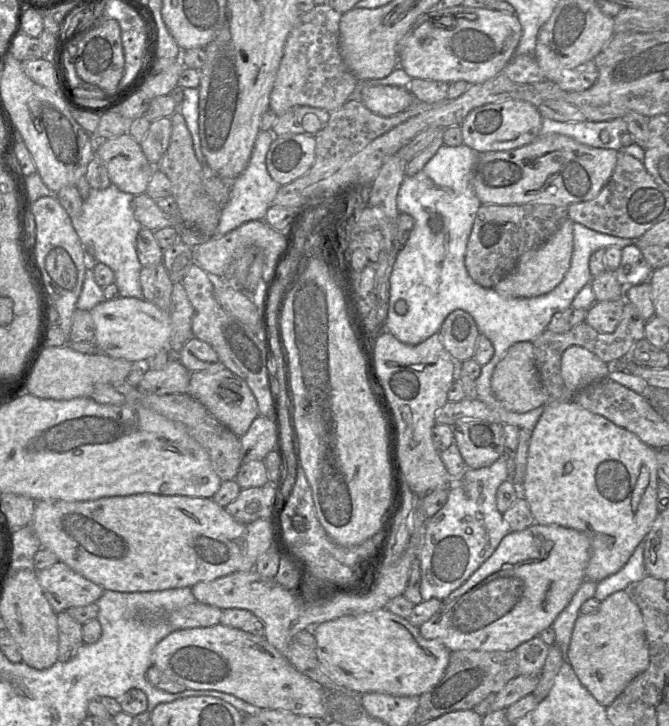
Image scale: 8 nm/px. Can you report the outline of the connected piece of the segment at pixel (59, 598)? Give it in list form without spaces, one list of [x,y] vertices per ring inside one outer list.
[[[60,561],[37,571],[37,580],[57,614],[72,607],[96,603],[105,591]]]

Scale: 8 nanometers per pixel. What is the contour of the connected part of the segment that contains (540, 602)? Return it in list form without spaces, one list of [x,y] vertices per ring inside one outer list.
[[[534,523],[523,531],[510,531],[493,554],[459,588],[442,600],[439,610],[428,621],[418,627],[420,634],[428,640],[440,640],[450,652],[515,650],[552,626],[586,580],[589,557],[589,538],[574,529]]]

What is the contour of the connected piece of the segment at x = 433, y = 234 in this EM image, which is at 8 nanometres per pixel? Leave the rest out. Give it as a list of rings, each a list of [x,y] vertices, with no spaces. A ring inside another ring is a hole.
[[[465,144],[455,147],[442,145],[421,171],[411,177],[405,176],[398,192],[397,208],[399,213],[412,216],[415,225],[393,266],[384,331],[391,333],[400,342],[414,346],[438,333],[446,317],[454,310],[468,312],[475,320],[480,334],[486,336],[494,347],[492,359],[481,367],[480,376],[475,380],[478,399],[498,413],[501,424],[515,425],[532,434],[544,406],[522,414],[504,409],[491,388],[491,377],[496,365],[514,343],[536,339],[547,329],[556,313],[569,307],[588,311],[596,302],[589,269],[591,255],[610,246],[623,249],[635,244],[636,240],[596,232],[574,222],[570,267],[560,284],[551,292],[531,298],[508,298],[499,295],[493,288],[478,285],[465,267],[468,239],[477,211],[482,205],[472,184],[478,153],[482,152],[475,152]],[[400,299],[405,300],[409,307],[403,316],[395,311],[395,304]]]

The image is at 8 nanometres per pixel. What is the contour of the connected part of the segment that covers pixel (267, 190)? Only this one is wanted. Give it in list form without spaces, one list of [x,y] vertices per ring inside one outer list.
[[[272,129],[269,131],[260,130],[246,168],[233,180],[230,199],[222,208],[219,224],[212,237],[224,236],[249,221],[264,220],[268,209],[272,206],[273,199],[281,187],[281,185],[270,176],[266,167],[266,154],[272,141],[276,138],[277,136]]]

